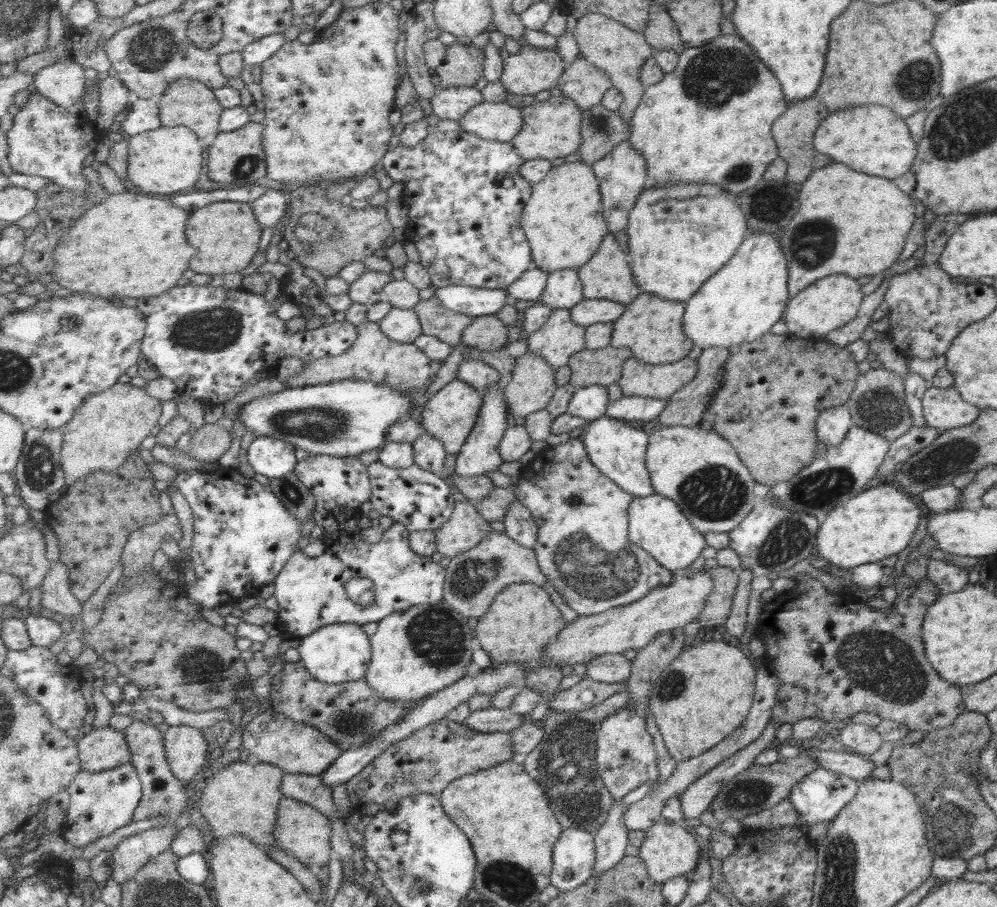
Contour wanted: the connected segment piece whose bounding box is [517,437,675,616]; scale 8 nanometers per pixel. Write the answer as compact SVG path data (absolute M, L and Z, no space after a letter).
M581 437L575 439L571 438L565 444L549 447L549 450L544 449L544 454L542 454L542 456L536 456L536 458L544 460L544 464L526 465L524 474L522 474L522 484L520 484L520 488L518 488L517 496L519 500L531 510L533 517L540 525L540 536L538 544L535 546L535 551L537 552L543 571L548 575L549 580L551 580L550 584L556 588L565 602L576 611L579 616L603 614L604 612L608 612L608 610L613 610L620 606L632 605L632 603L646 598L654 589L659 588L659 586L668 586L675 580L675 571L665 567L659 559L652 556L643 546L638 546L635 542L631 541L630 510L631 504L635 501L636 496L624 490L624 487L612 480L607 474L604 474L604 471L600 470L600 467L596 466L595 462L592 462L588 447Z

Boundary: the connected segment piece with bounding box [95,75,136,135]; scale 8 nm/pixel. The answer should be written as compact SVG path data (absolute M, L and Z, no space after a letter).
M117 75L100 81L100 93L101 115L95 120L95 123L102 135L111 134L112 126L114 126L118 114L129 109L136 95Z

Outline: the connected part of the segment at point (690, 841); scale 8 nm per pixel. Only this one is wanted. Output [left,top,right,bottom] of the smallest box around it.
[639,819,700,884]

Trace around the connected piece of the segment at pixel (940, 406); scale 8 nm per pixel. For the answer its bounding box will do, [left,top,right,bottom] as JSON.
[921,386,980,431]

